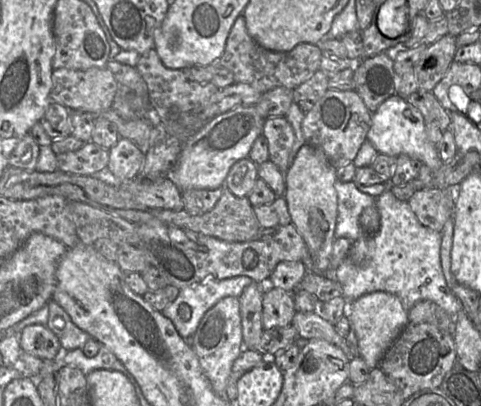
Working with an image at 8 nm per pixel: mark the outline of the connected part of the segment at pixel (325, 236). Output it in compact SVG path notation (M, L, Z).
M306 143L299 149L285 173L284 198L291 216L291 223L306 243L310 255L309 271L316 274L324 274L330 266L338 208L335 189L336 172L337 169L320 149Z

